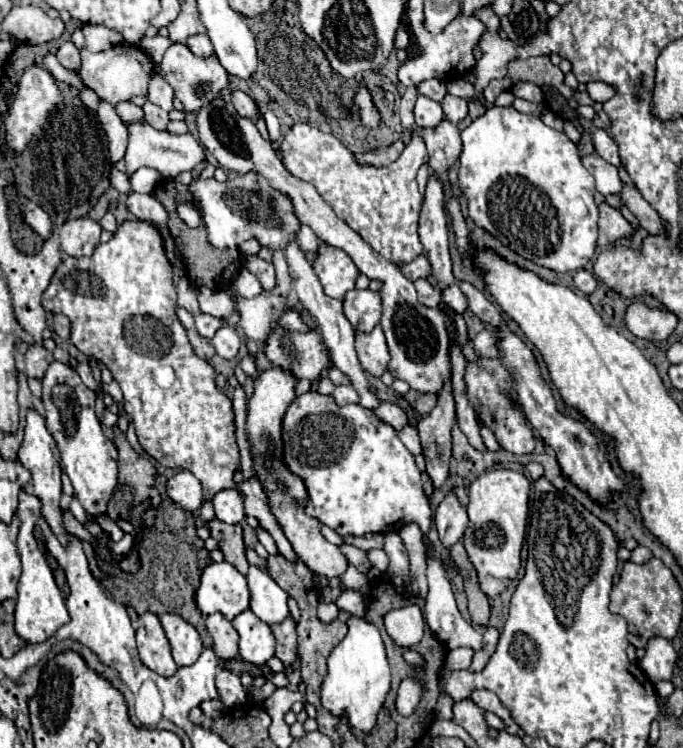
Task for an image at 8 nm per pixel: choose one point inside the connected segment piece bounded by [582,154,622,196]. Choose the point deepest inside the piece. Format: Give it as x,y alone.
607,180

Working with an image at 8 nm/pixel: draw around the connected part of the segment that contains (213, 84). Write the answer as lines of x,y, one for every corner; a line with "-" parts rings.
172,44
158,66
160,66
162,78
174,88
174,96
184,104
184,112
196,114
200,108
204,108
214,98
218,98
222,90
230,88
230,74
218,62
216,56
210,56
210,58
196,56
182,44

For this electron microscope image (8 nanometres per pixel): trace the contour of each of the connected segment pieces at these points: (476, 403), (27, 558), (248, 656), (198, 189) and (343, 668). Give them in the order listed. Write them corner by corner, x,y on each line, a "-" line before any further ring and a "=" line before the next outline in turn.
478,358
478,364
468,362
464,380
466,380
468,396
470,396
470,402
472,402
474,410
480,412
482,422
494,432
498,444
500,444
506,452
512,452
512,454
520,454
520,456
530,454
530,452
534,450
536,436
534,436
530,424
524,420
522,410
512,408
508,396
502,394
502,388
512,390
512,378
510,378
510,372
502,366
500,358
494,358
494,360
=
26,490
20,492
20,504
18,504
18,516
20,516
20,532
18,532
18,554
22,560
22,576
18,582
18,598
16,598
16,634
22,636
28,644
44,642
48,636
52,636
62,624
70,622
62,592
58,590
52,570
44,558
44,554
38,550
36,538
32,534
38,518
42,516
42,504
40,498
28,494
=
244,610
232,620
240,634
240,656
252,664
266,664
274,656
274,636
270,626
260,622
252,610
=
248,172
228,182
198,178
188,184
188,190
200,210
208,242
214,248
236,248
250,238
258,238
260,244
270,250
286,250
286,238
290,238
290,234
296,238
298,234
300,222
294,218
294,210
290,210
290,198
278,194
278,190
274,190
260,174
=
350,618
346,638
332,650
328,658
328,674
322,684
322,704
334,716
348,712
348,722
352,728
370,732
376,724
376,716
390,690
390,664
386,658
384,642
374,624

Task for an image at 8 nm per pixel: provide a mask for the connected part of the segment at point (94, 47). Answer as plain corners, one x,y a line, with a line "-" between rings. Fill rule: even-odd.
86,24
82,28
82,32
84,32
84,38
86,38
86,48
90,52
104,52
104,50
110,50
110,48
124,42
122,34
118,34
116,30
106,28
106,26

